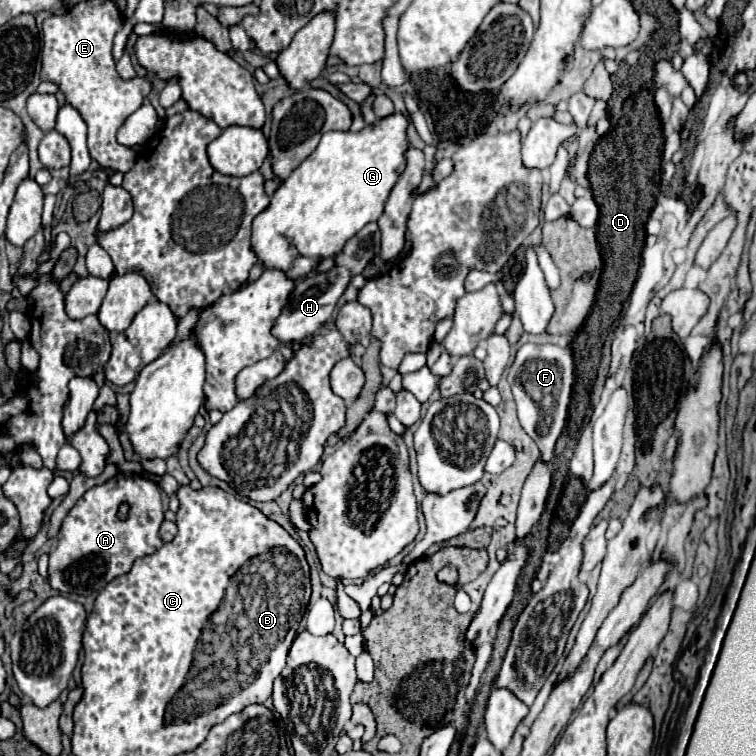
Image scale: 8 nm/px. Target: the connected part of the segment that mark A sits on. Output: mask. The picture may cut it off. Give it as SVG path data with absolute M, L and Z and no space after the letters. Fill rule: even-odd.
M117 474L109 482L87 490L69 510L57 536L57 546L49 554L49 584L67 596L89 596L103 590L113 578L127 574L133 562L161 548L159 526L163 504L159 486L147 476ZM127 500L131 510L125 522L117 520L117 506Z

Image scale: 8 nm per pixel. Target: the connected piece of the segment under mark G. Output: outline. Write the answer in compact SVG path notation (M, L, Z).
M393 112L385 118L375 120L373 124L367 124L359 132L347 130L323 134L317 150L291 172L291 176L273 194L269 208L253 220L251 244L265 268L283 270L289 278L297 280L309 274L319 260L333 258L337 252L341 252L343 244L351 236L355 236L367 222L379 220L379 216L383 214L383 204L387 202L391 188L397 184L405 168L409 124L409 114Z

